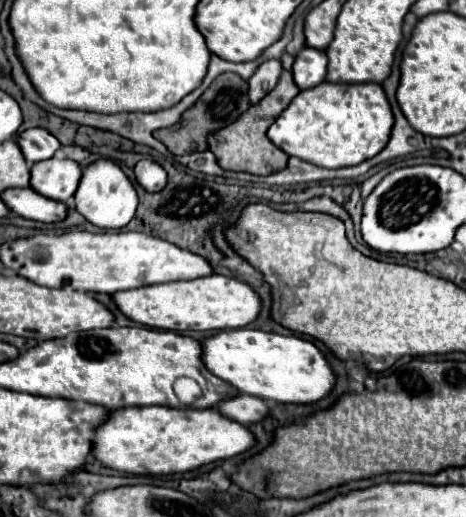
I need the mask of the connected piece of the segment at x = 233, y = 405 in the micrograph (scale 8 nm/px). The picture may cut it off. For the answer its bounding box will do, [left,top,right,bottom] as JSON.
[216,394,268,426]

